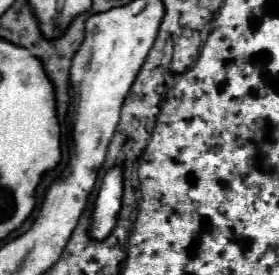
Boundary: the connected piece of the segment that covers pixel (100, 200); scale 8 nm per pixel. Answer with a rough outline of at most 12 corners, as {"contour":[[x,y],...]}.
{"contour":[[113,165],[99,187],[89,237],[103,241],[117,225],[123,165]]}

